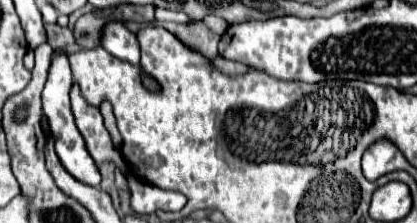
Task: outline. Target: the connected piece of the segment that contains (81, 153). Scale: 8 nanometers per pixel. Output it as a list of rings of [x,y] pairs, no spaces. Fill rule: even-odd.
[[[54,57],[52,59],[52,65],[50,65],[50,73],[48,73],[48,81],[46,81],[46,87],[42,91],[42,109],[44,109],[44,115],[48,117],[48,123],[50,123],[50,131],[52,131],[52,137],[54,137],[54,143],[56,143],[56,155],[62,163],[62,167],[72,175],[76,177],[80,183],[84,185],[92,185],[92,187],[98,187],[100,185],[100,173],[98,173],[98,167],[94,165],[94,159],[90,157],[86,145],[84,145],[84,139],[74,123],[74,115],[71,111],[70,103],[70,89],[72,89],[73,75],[70,73],[70,65],[68,65],[68,57]]]

